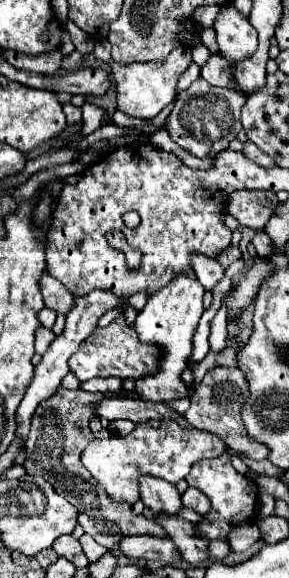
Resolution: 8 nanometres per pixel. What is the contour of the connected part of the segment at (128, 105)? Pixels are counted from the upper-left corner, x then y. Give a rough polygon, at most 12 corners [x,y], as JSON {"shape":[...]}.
{"shape":[[110,43],[92,55],[116,79],[116,111],[150,121],[176,95],[190,47],[150,63],[118,65]]}

